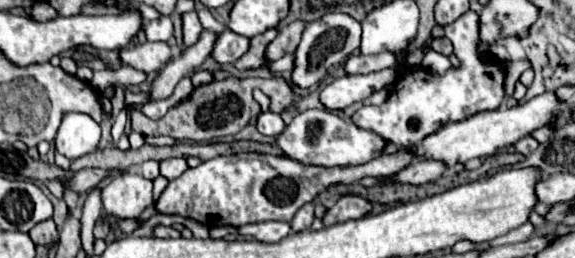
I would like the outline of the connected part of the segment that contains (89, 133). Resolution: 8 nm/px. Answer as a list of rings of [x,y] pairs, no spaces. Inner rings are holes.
[[[68,112],[62,118],[58,134],[54,138],[56,152],[68,160],[86,156],[98,148],[100,142],[100,124],[92,116],[82,112]]]

